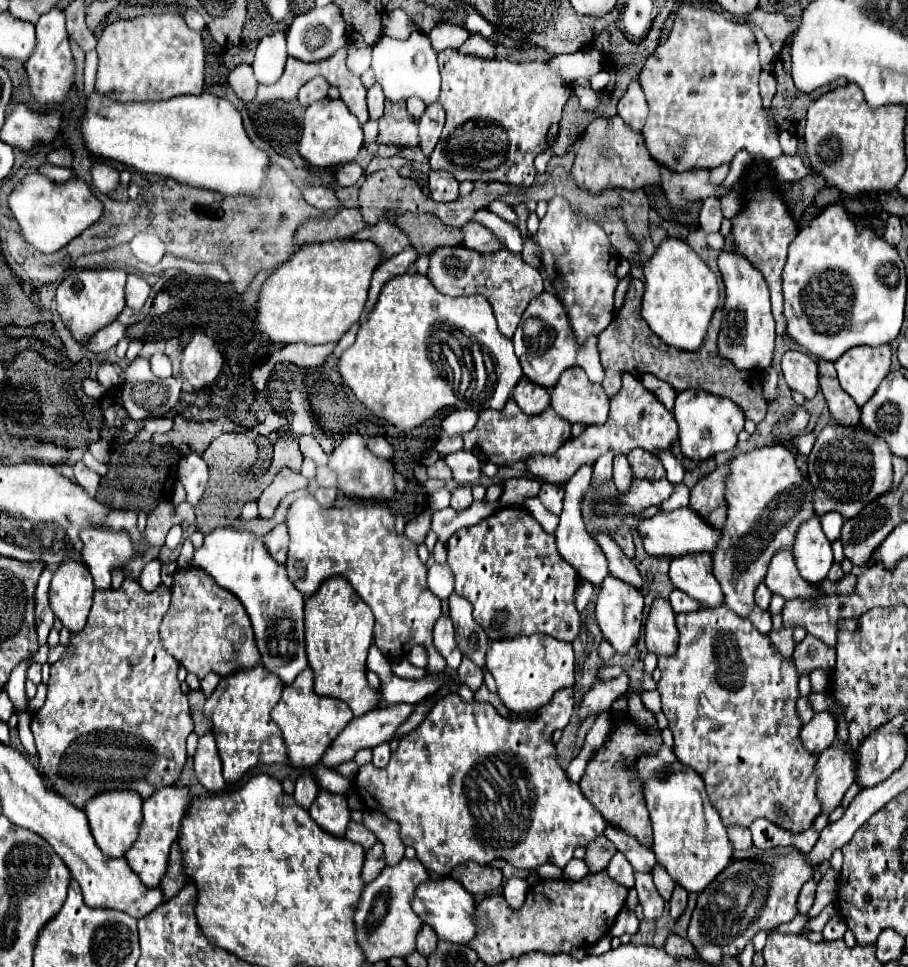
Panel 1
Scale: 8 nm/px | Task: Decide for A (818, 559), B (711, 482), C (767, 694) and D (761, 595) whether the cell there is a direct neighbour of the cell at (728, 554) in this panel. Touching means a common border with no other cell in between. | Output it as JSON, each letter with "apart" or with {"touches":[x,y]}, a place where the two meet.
{"A":{"touches":[799,530]},"B":{"touches":[725,497]},"C":{"touches":[746,619]},"D":{"touches":[754,598]}}

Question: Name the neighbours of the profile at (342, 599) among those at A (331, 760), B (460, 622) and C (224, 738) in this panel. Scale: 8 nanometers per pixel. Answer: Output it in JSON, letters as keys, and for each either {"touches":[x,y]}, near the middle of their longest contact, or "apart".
{"A":{"touches":[367,711]},"B":"apart","C":"apart"}

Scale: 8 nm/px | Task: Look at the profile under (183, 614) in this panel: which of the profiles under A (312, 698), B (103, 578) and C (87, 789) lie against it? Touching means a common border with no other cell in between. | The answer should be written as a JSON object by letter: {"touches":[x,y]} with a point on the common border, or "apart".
{"A":"apart","B":"apart","C":{"touches":[159,632]}}

